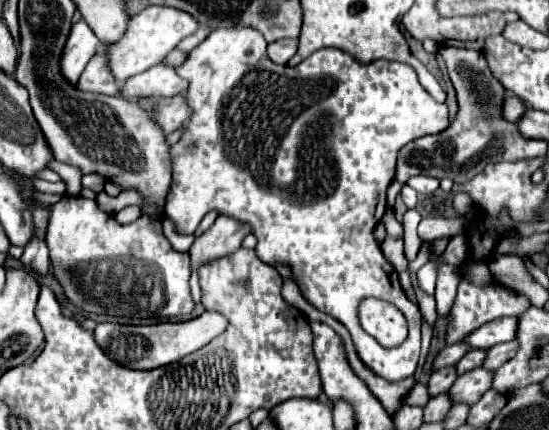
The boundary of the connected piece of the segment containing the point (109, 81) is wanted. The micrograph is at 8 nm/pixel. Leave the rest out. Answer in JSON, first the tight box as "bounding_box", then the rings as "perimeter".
{"bounding_box":[77,54,119,96],"perimeter":[[[95,54],[87,68],[83,70],[77,88],[81,88],[81,92],[93,92],[93,94],[107,94],[107,96],[115,96],[119,94],[119,86],[115,84],[109,66],[105,64],[105,56]]]}

